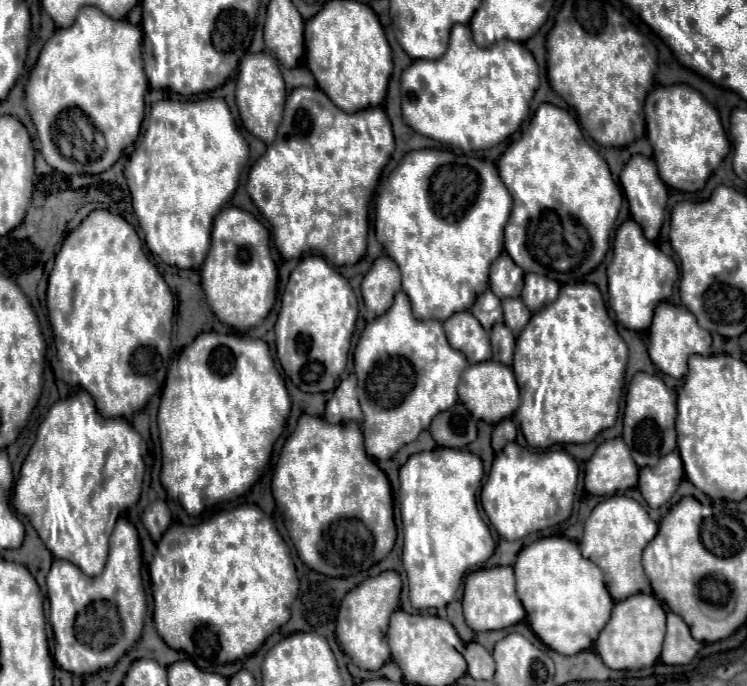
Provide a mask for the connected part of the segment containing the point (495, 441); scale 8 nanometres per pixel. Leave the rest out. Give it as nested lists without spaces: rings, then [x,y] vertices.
[[[504,419],[492,431],[492,449],[500,453],[500,449],[514,439],[516,439],[516,425],[512,419]]]

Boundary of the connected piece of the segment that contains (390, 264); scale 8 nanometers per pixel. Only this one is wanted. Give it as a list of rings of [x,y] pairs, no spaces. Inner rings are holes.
[[[382,255],[364,275],[362,281],[364,303],[370,311],[382,315],[388,309],[388,305],[392,305],[392,297],[396,291],[400,291],[400,269],[388,255]]]

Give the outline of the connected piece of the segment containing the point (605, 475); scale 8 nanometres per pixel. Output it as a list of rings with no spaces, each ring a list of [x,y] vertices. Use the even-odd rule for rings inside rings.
[[[620,437],[598,445],[594,455],[586,463],[584,487],[588,489],[590,495],[598,495],[598,497],[616,495],[616,491],[626,491],[630,487],[636,487],[636,483],[638,483],[638,465],[632,461],[632,455],[628,453],[628,447]]]

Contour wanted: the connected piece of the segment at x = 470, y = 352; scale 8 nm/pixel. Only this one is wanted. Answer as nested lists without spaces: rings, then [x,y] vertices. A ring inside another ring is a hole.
[[[470,311],[454,313],[444,321],[444,331],[448,343],[454,349],[460,349],[470,363],[490,359],[490,339],[488,333],[482,329],[480,321]]]

